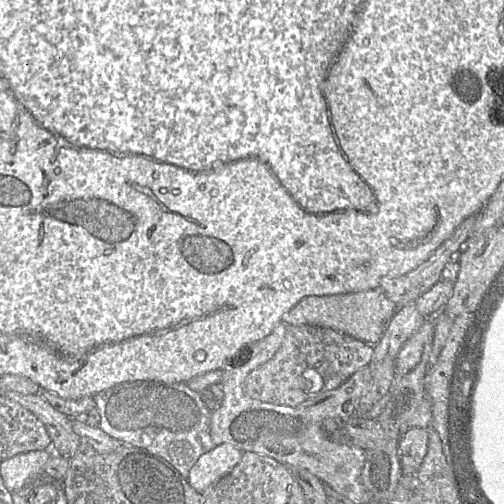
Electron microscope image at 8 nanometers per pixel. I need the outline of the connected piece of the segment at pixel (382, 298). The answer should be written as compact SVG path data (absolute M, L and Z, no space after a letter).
M380 289L337 295L307 296L283 314L287 325L312 325L331 328L364 343L375 346L382 338L398 305Z

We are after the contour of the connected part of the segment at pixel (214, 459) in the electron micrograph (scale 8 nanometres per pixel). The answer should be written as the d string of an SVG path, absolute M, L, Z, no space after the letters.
M220 444L199 457L187 477L199 493L205 493L239 463L242 452L230 444Z

